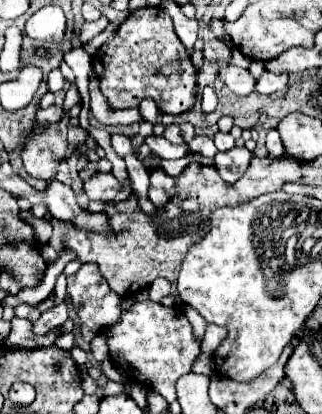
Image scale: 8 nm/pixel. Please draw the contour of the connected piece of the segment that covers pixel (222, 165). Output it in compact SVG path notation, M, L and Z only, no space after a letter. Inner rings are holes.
M234 147L230 151L216 153L214 167L226 183L236 183L236 179L240 179L250 165L250 159L252 153L246 147Z

